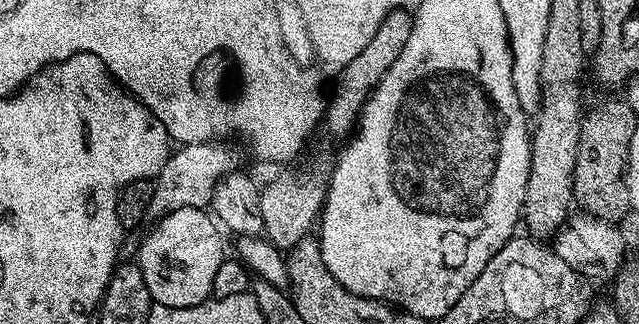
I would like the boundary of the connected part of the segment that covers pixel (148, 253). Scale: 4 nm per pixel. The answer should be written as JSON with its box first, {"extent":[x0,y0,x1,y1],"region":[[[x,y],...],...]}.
{"extent":[136,207,224,307],"region":[[[185,207],[163,215],[153,224],[154,228],[139,247],[136,262],[144,273],[150,298],[157,306],[195,307],[213,296],[216,271],[224,260],[223,232],[219,224],[206,214],[203,208]]]}

